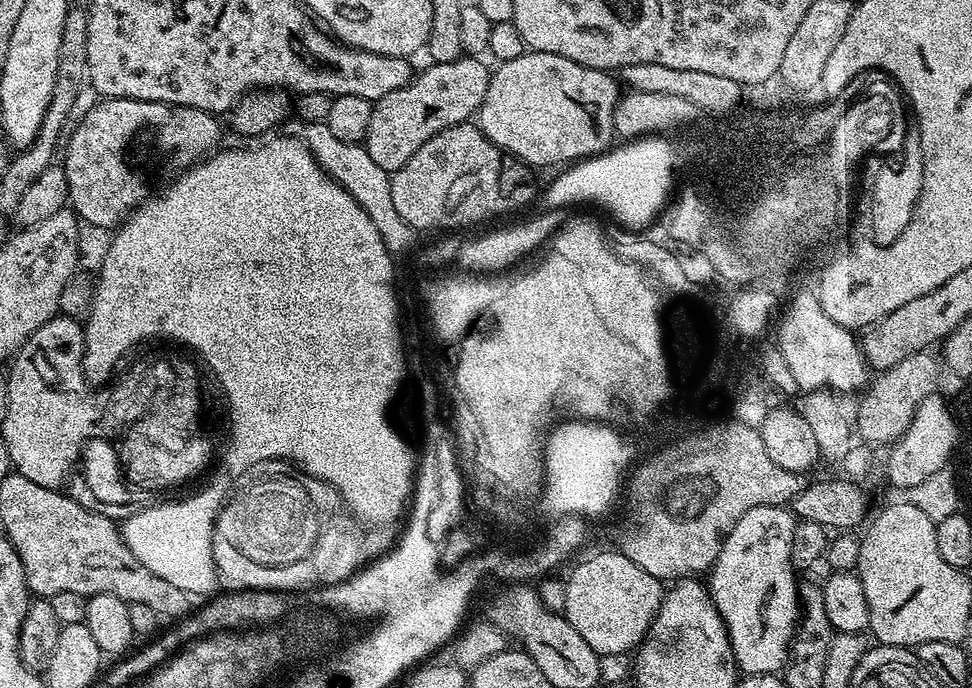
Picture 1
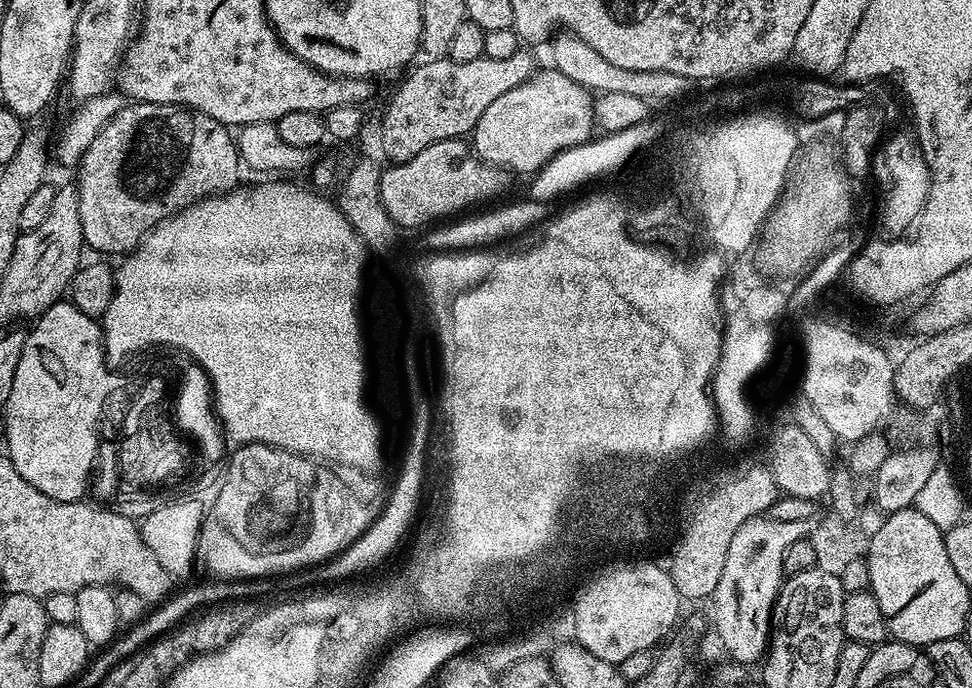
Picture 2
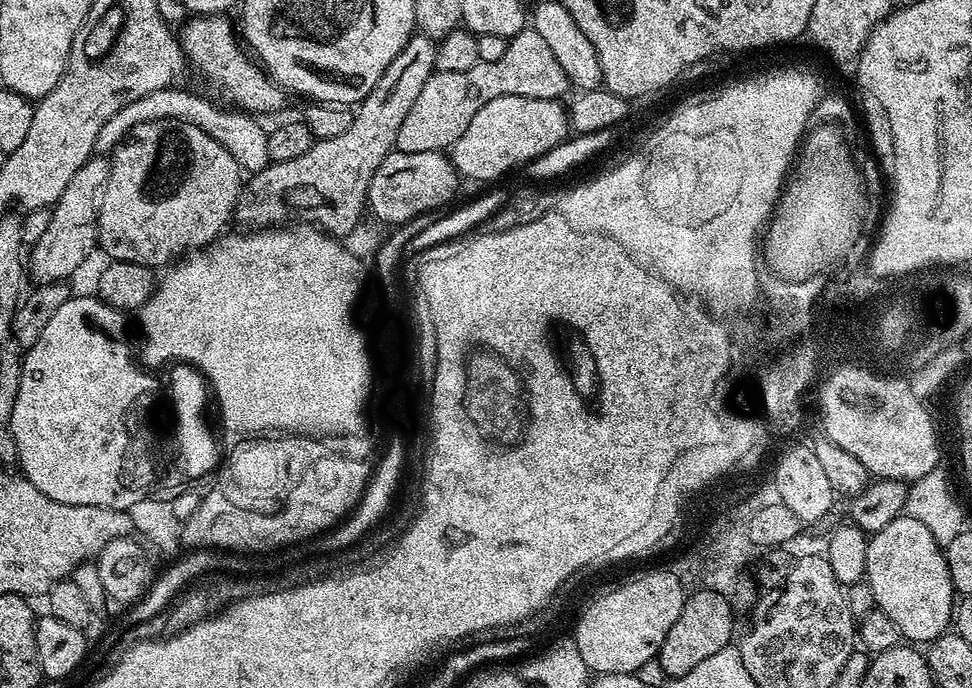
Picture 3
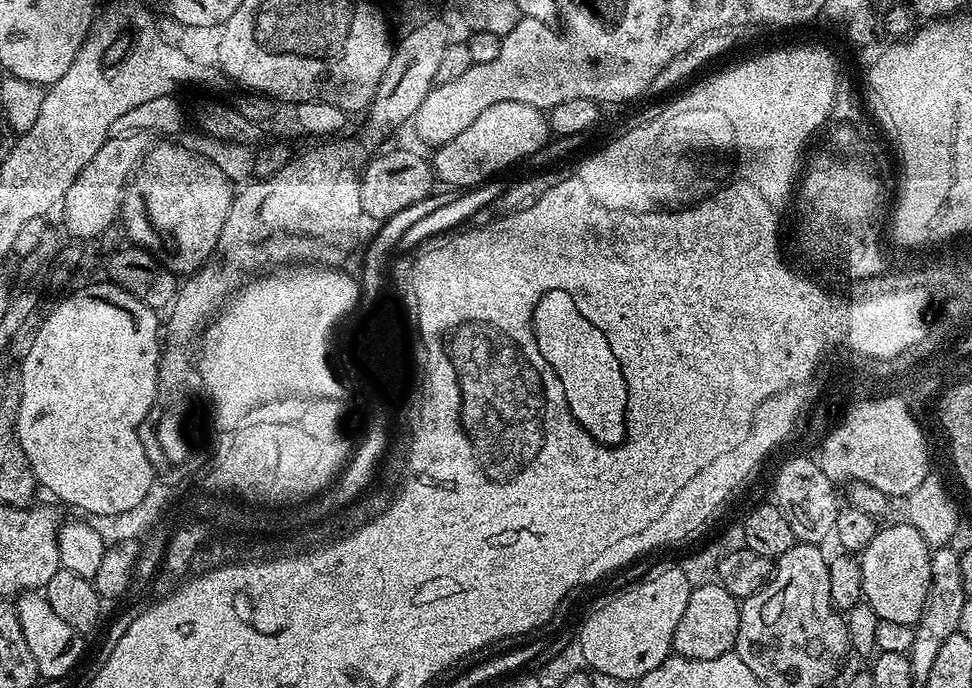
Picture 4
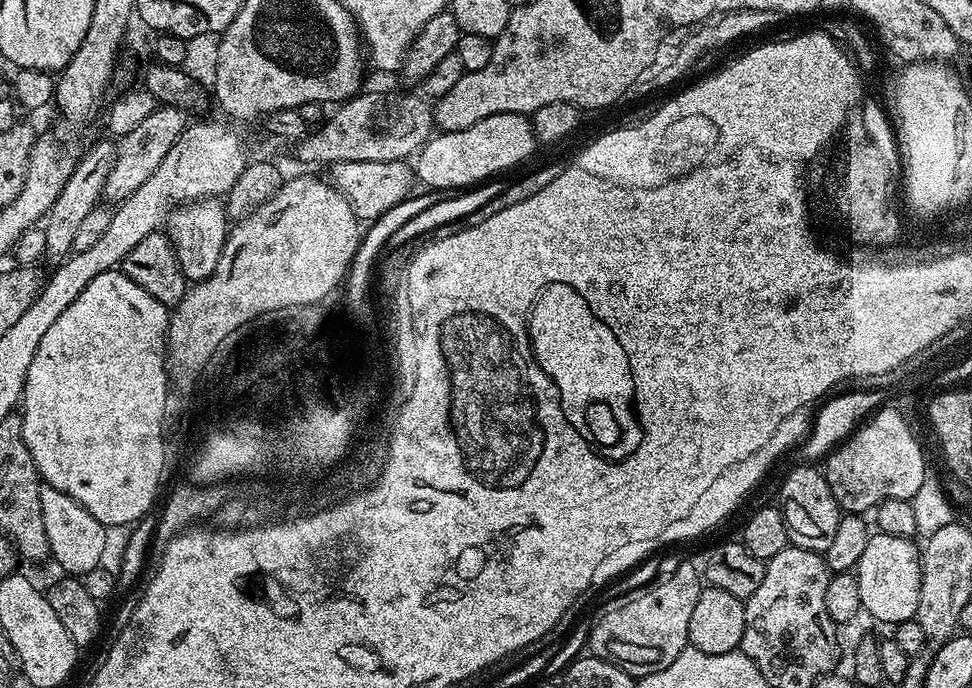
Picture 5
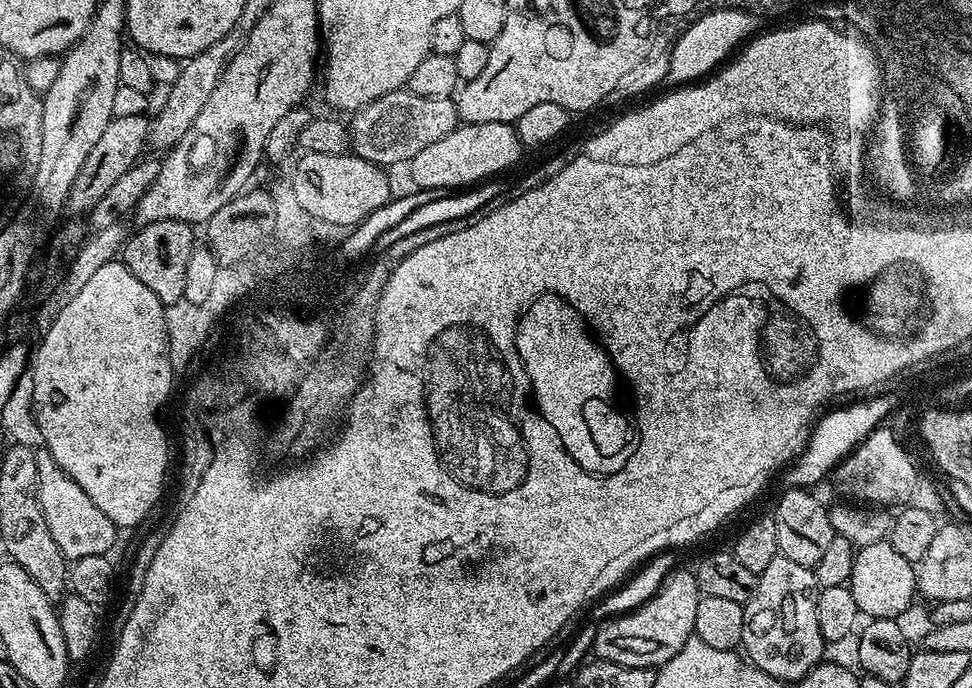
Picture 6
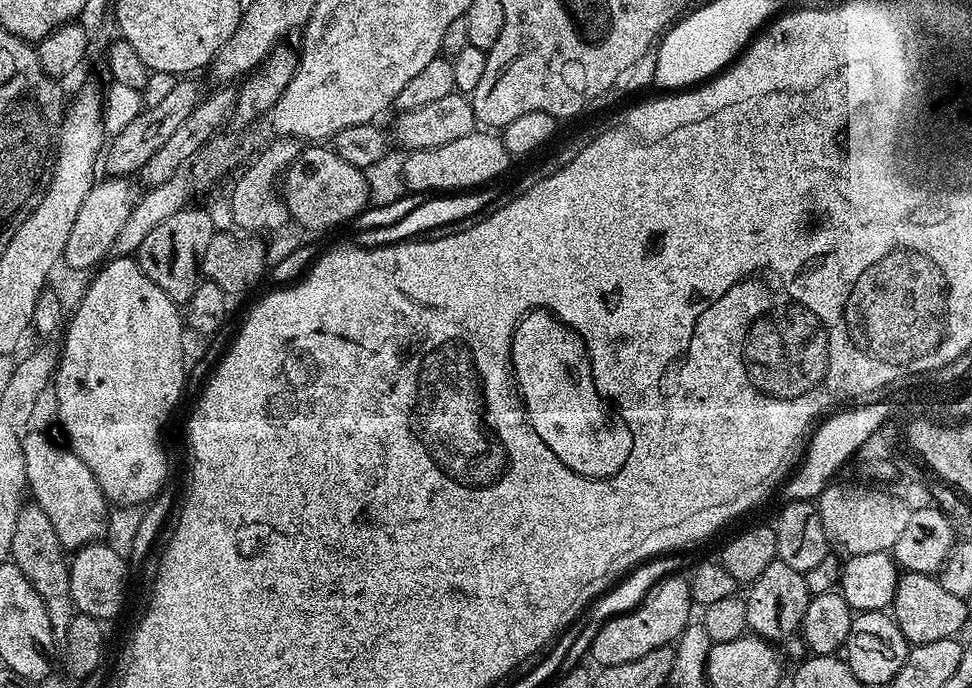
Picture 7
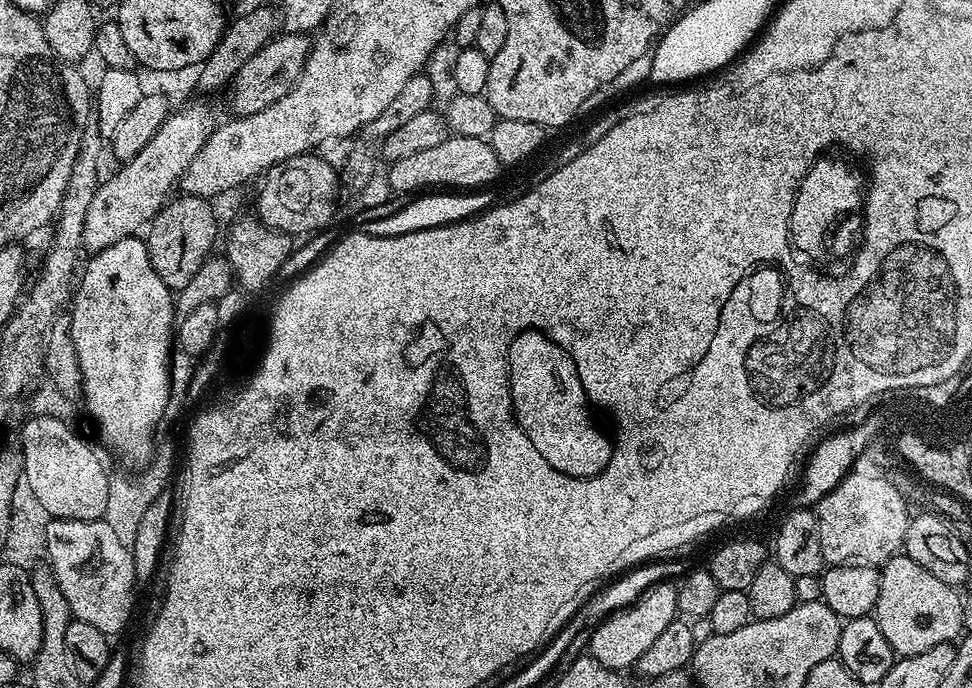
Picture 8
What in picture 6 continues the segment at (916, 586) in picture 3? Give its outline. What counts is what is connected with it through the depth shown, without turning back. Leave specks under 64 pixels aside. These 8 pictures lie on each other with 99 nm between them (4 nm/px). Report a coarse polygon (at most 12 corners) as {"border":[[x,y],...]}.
{"border":[[887,539],[857,551],[860,613],[900,618],[918,596],[913,561]]}

